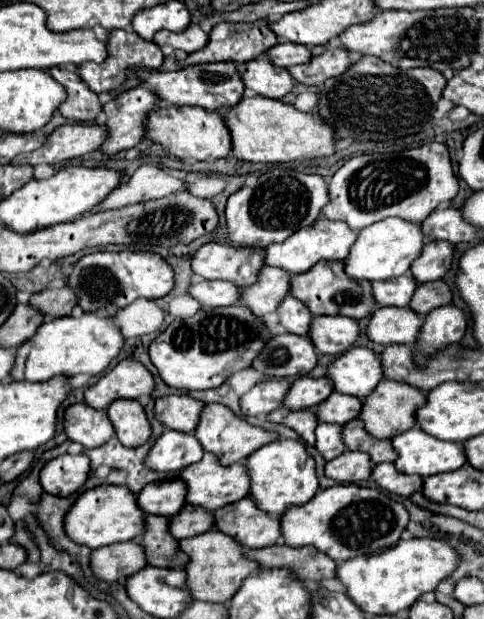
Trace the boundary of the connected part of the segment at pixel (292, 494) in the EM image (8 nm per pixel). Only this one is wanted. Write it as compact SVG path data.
M274 440L264 448L258 448L246 462L252 478L252 498L266 514L280 516L290 506L304 506L318 492L318 474L316 462L306 452L304 442L300 440Z

